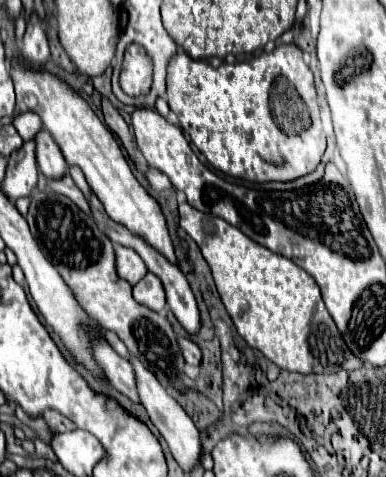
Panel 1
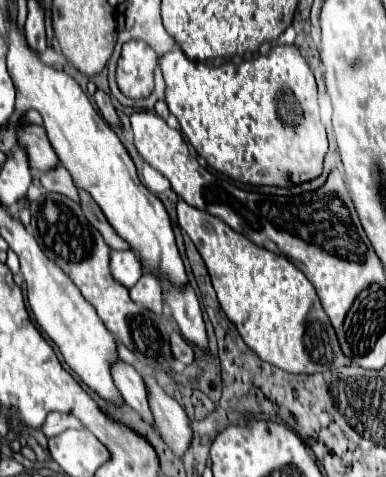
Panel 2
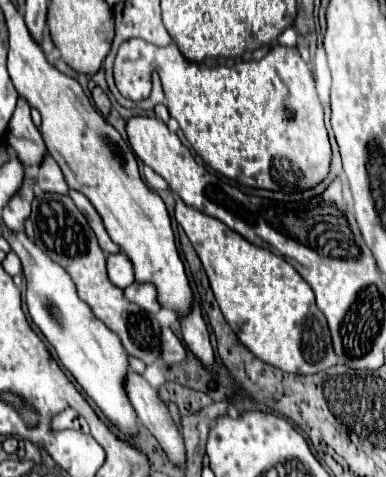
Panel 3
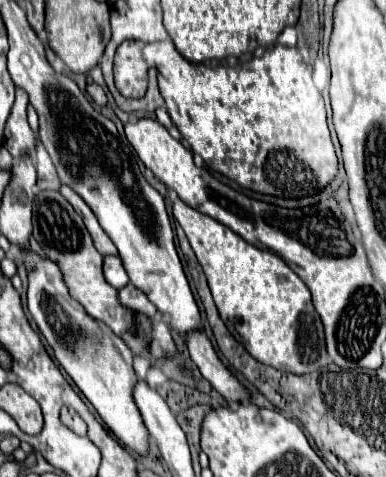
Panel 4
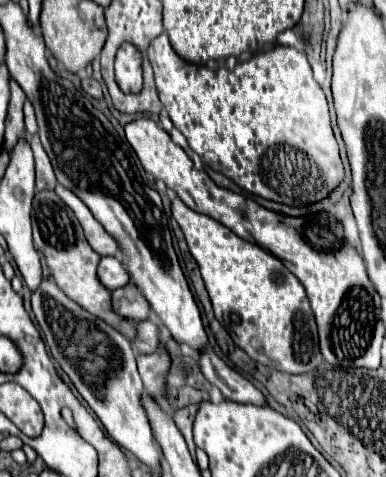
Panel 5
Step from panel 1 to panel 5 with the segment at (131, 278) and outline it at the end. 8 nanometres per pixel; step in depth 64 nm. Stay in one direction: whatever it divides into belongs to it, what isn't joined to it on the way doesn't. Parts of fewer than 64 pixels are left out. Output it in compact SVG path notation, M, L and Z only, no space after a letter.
M106 256L106 258L100 258L100 264L98 264L98 280L104 284L104 288L116 290L128 284L130 276L120 260L116 260L114 256Z

